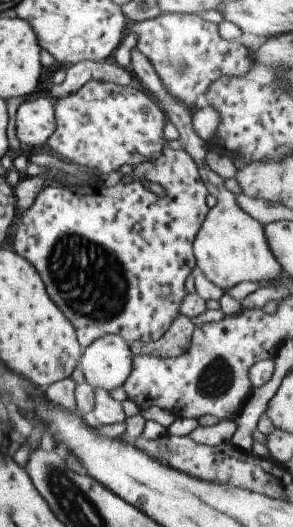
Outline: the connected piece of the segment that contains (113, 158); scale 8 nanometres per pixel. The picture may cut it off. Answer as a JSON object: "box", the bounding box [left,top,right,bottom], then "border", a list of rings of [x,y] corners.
{"box":[46,80,168,174],"border":[[[90,80],[89,82],[83,83],[73,94],[70,94],[68,97],[53,102],[52,110],[55,119],[55,126],[51,136],[49,136],[46,140],[47,146],[49,146],[53,152],[57,152],[59,156],[63,156],[65,160],[69,160],[69,163],[78,166],[79,168],[85,168],[89,171],[96,170],[97,174],[107,174],[107,172],[113,172],[113,170],[117,170],[119,166],[123,166],[123,164],[129,164],[129,166],[137,167],[139,163],[144,163],[145,161],[156,157],[165,148],[165,144],[167,144],[168,141],[164,137],[164,126],[167,121],[164,112],[161,110],[159,105],[157,106],[151,98],[147,97],[145,91],[142,92],[139,88],[133,88],[133,86],[114,85],[112,81]]]}

